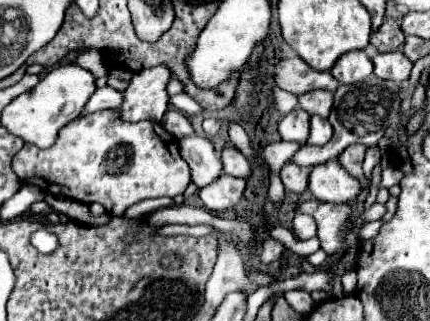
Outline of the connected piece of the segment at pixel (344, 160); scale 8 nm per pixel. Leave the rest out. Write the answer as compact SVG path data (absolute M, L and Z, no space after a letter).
M349 146L337 160L339 164L349 170L349 174L353 174L355 178L359 178L361 182L365 182L365 176L363 176L363 160L365 160L365 150L367 146Z

